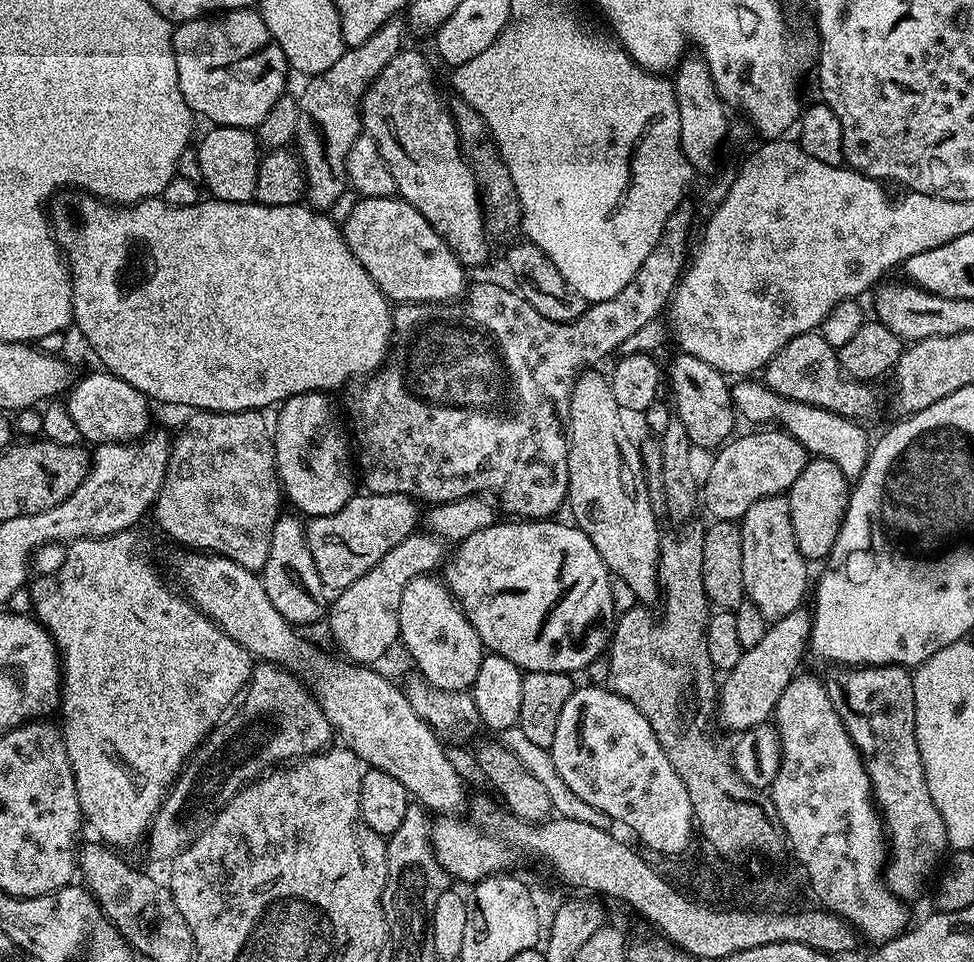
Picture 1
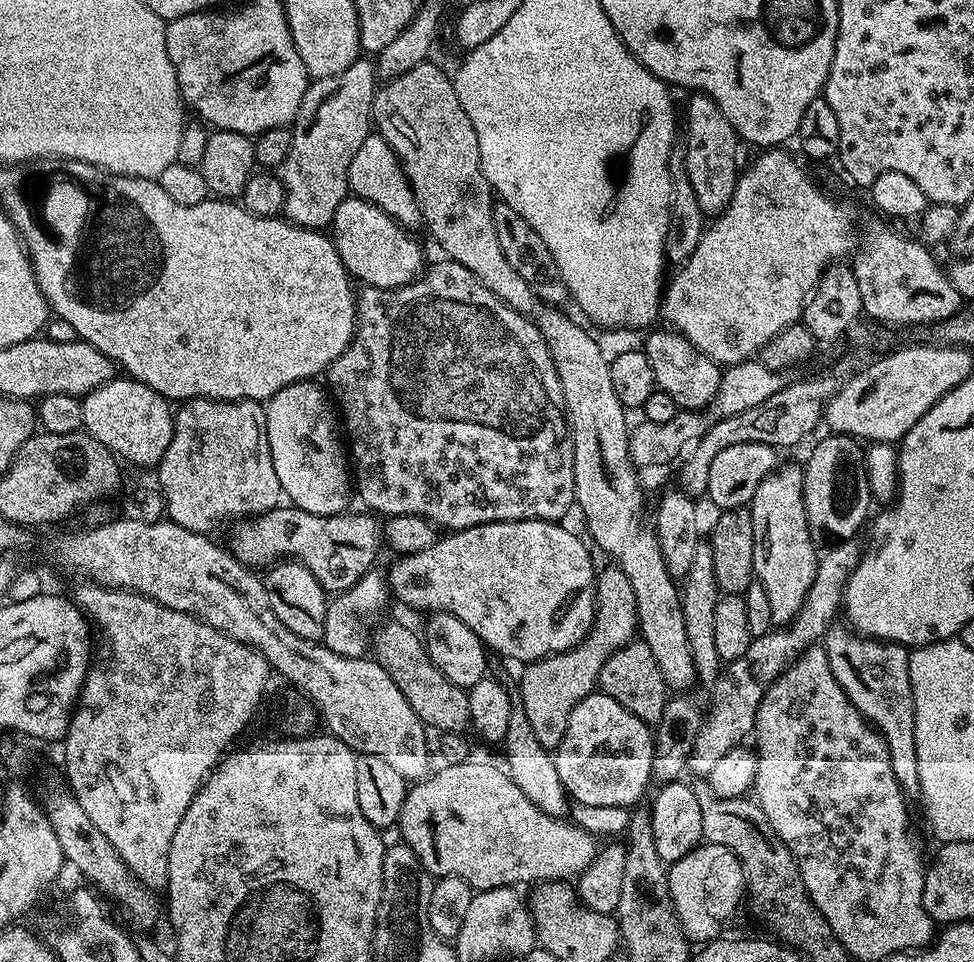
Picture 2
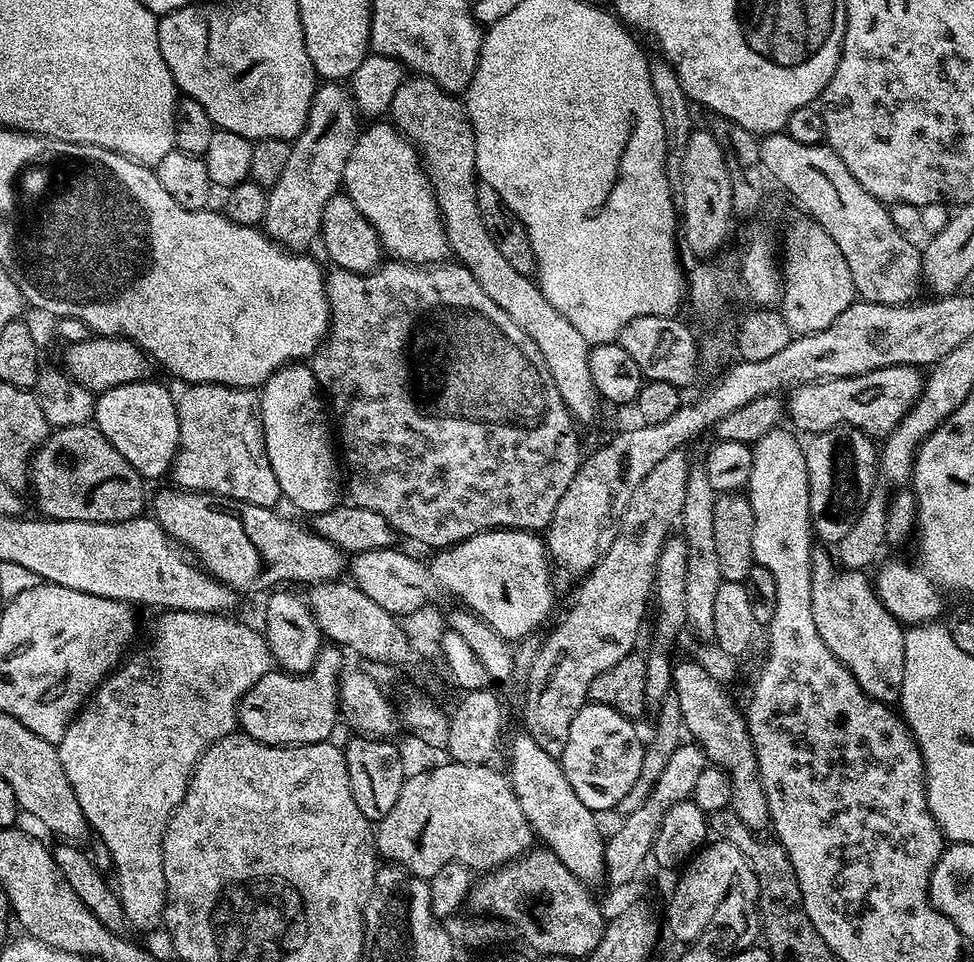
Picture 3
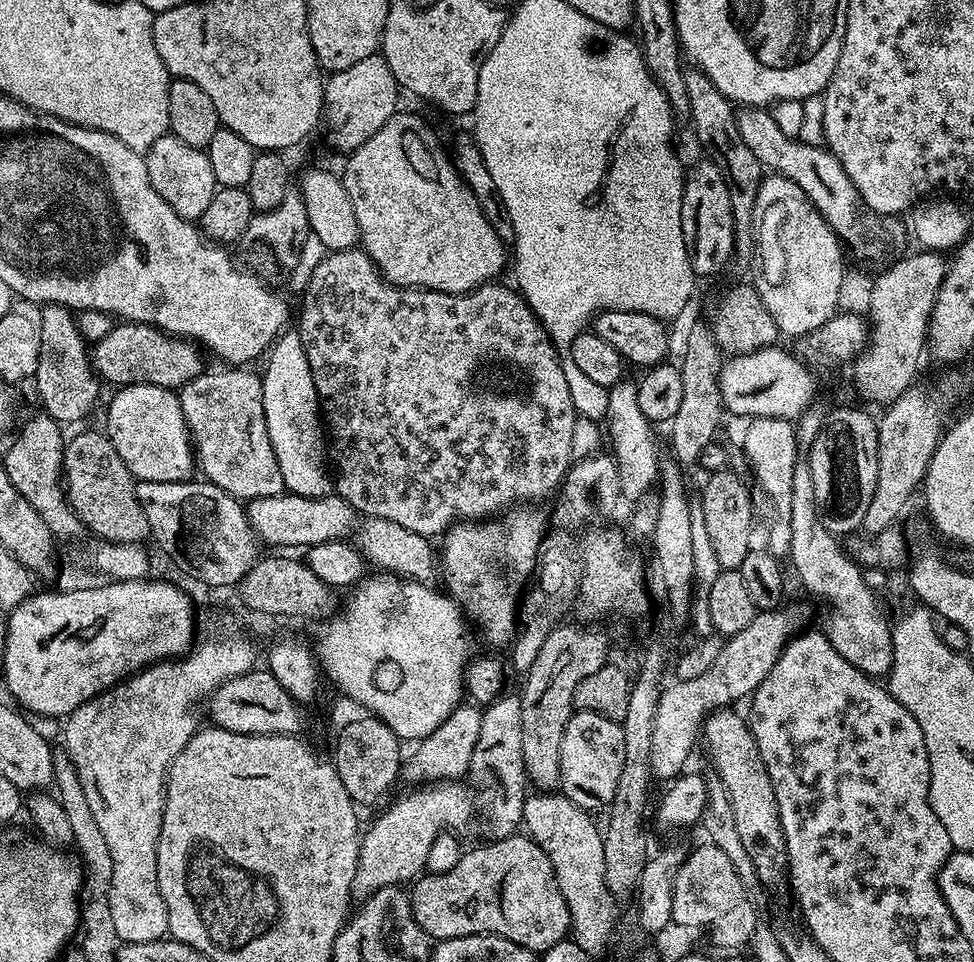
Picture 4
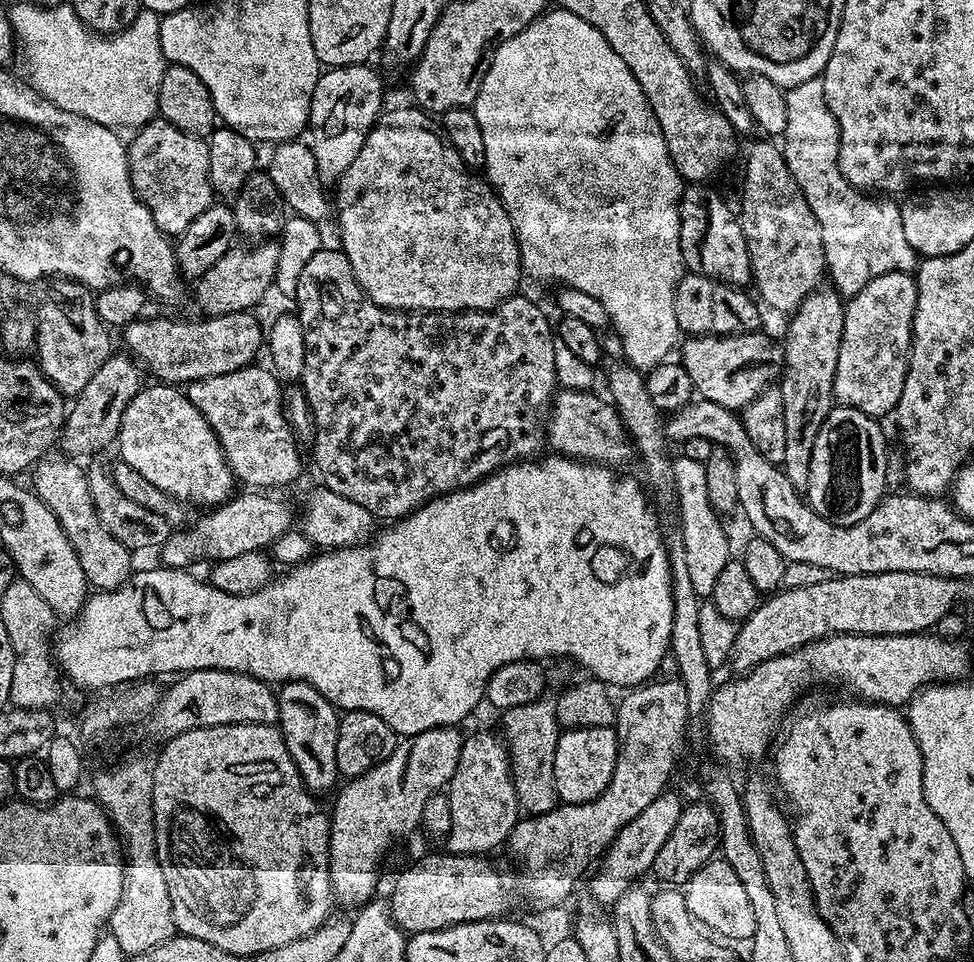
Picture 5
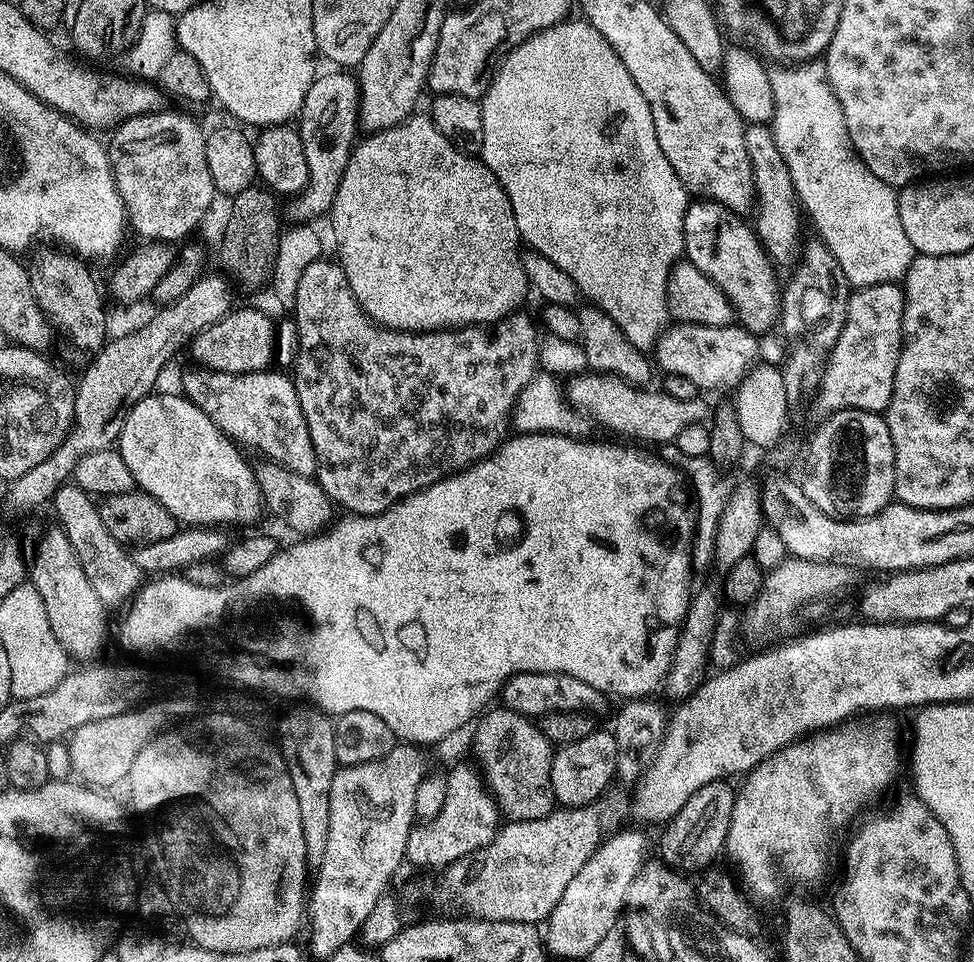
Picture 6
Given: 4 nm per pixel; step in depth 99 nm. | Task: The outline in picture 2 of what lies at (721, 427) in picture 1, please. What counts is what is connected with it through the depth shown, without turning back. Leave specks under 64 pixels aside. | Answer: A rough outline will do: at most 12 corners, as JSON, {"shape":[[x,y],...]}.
{"shape":[[649,331],[642,344],[657,389],[677,409],[716,397],[721,365],[681,332]]}

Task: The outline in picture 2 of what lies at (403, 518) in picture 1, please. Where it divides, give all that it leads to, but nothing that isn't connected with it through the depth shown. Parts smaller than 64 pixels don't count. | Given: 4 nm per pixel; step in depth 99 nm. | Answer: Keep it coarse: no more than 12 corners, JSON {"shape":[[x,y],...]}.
{"shape":[[295,506],[233,523],[253,570],[296,560],[328,594],[374,568],[375,515]]}

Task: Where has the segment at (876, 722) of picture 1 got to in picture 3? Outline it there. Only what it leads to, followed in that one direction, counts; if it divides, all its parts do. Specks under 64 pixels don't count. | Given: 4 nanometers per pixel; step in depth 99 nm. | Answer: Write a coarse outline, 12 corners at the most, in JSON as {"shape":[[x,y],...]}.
{"shape":[[813,551],[810,606],[872,700],[902,694],[905,625],[863,571]]}

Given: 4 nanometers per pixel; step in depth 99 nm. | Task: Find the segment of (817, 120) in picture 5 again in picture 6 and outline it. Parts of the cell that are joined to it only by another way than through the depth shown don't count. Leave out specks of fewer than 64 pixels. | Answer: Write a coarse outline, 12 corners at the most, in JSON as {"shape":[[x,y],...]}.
{"shape":[[823,63],[773,67],[770,127],[853,289],[903,281],[897,189]]}

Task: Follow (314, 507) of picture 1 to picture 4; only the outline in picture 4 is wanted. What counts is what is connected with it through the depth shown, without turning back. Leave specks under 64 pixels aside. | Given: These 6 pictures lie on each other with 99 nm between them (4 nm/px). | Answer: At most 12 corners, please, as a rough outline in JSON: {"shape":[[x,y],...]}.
{"shape":[[299,331],[267,353],[262,406],[285,489],[333,491]]}

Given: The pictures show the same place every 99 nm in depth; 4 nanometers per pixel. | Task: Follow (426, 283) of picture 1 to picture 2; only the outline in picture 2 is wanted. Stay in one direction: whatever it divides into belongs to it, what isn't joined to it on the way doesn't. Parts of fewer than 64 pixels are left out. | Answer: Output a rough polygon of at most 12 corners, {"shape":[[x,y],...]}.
{"shape":[[351,194],[330,239],[353,281],[397,288],[420,275],[419,242]]}

